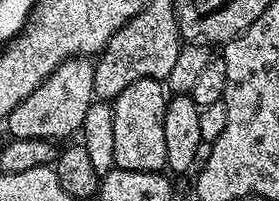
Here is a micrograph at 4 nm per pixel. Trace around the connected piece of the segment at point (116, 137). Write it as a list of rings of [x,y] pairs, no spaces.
[[[158,79],[133,81],[129,89],[121,89],[121,93],[111,103],[115,166],[130,171],[162,172],[166,168],[165,109],[168,98],[164,84]]]

